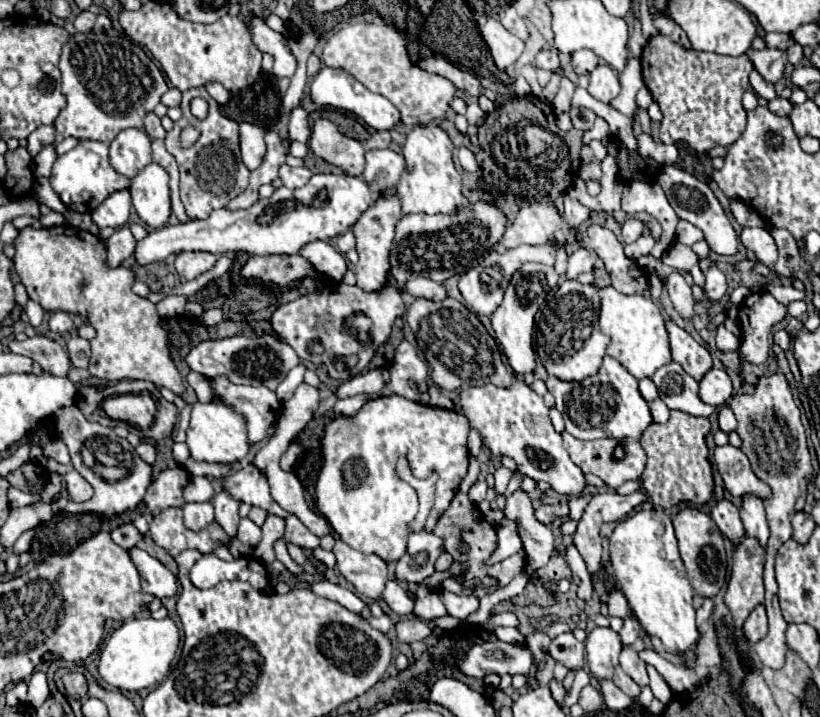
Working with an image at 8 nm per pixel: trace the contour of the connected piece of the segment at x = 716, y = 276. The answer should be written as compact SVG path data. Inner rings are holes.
M711 265L705 273L707 281L705 281L705 293L707 293L707 299L709 301L719 301L725 297L727 293L727 279L725 279L725 273L721 269L717 269L715 265Z

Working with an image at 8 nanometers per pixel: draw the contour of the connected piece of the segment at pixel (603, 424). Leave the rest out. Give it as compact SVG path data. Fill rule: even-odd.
M605 357L599 373L585 383L577 381L561 381L557 377L547 379L547 389L553 393L557 401L557 409L563 413L565 419L565 429L583 441L595 439L595 421L597 429L603 435L623 439L623 437L633 437L639 439L643 431L653 423L647 401L641 397L637 389L637 379L613 357Z

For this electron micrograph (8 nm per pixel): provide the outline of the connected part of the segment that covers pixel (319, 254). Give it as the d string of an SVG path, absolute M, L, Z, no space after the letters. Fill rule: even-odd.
M311 241L299 251L299 255L305 257L315 267L315 271L327 275L329 279L341 281L347 271L345 257L327 241Z

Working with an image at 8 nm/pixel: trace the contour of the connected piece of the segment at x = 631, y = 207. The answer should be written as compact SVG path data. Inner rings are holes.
M629 181L625 183L623 191L623 205L621 209L629 215L633 211L647 211L655 219L659 219L663 227L663 235L651 252L653 257L661 257L662 253L673 243L675 239L675 227L679 223L679 217L675 215L673 207L669 205L665 191L657 183L645 183L645 181Z

